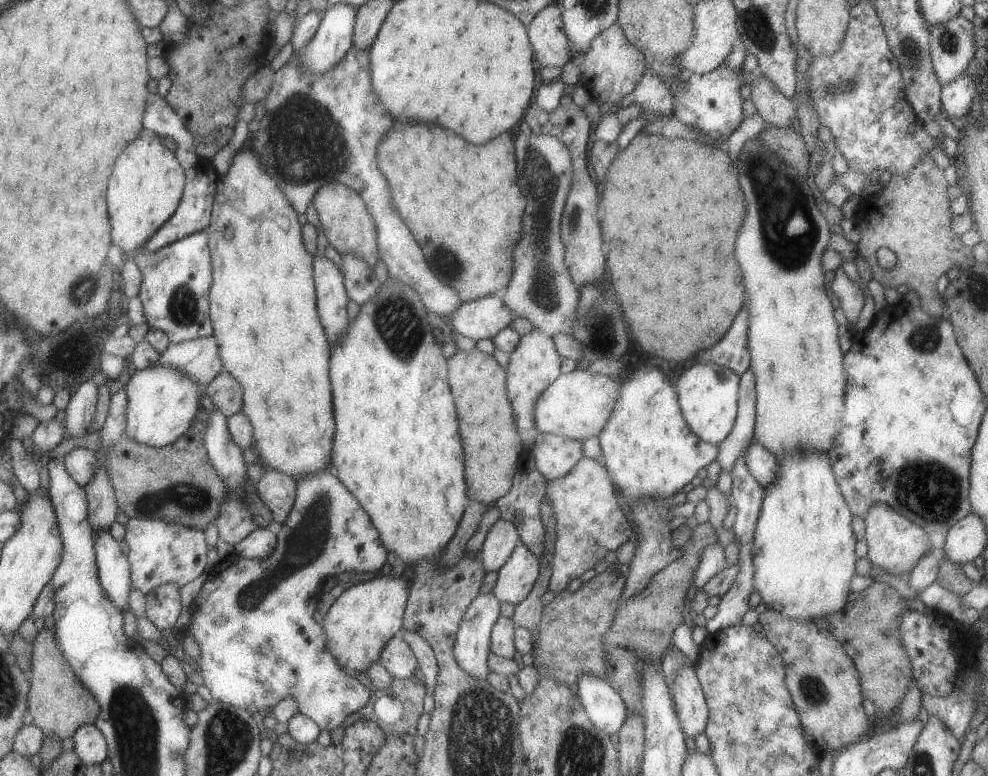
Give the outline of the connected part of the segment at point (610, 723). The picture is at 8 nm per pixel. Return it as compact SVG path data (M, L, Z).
M589 673L578 674L576 696L593 726L609 736L618 732L626 719L626 706L605 679Z

